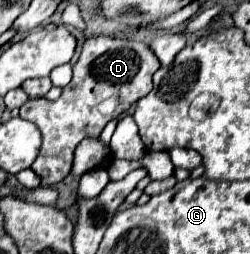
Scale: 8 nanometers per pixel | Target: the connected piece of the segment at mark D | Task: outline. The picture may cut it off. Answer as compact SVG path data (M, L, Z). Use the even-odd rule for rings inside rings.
M93 36L93 38L85 40L81 56L73 64L73 80L63 88L63 94L57 100L45 100L45 98L31 100L29 98L23 104L23 108L19 110L19 116L29 120L29 122L35 122L37 128L41 130L41 136L43 136L41 152L39 152L37 160L31 166L35 170L35 174L41 178L43 186L57 184L69 174L71 162L73 162L73 150L85 136L99 136L103 126L111 118L117 118L133 102L137 102L139 98L147 96L151 92L151 88L153 88L151 76L153 76L153 72L157 68L159 68L159 60L157 60L157 56L151 52L151 48L147 44L135 42L135 40L117 40L117 38L107 38L107 36ZM105 100L113 102L115 108L111 108L109 102L105 102Z

